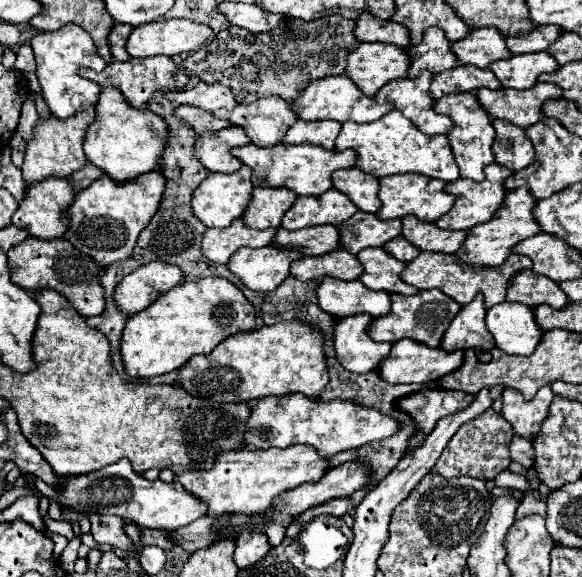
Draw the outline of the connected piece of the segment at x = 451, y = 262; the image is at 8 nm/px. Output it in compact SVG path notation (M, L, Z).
M421 252L411 264L405 266L405 270L399 274L399 278L411 286L415 286L417 290L427 290L427 288L437 288L443 294L447 294L449 298L453 298L457 304L465 306L473 300L475 294L483 294L485 296L485 308L491 308L499 302L505 302L505 290L507 284L511 280L513 272L519 272L523 268L531 268L531 260L527 256L519 256L519 254L511 254L505 264L501 266L493 266L493 268L471 268L467 264L463 264L461 260L457 260L453 254L441 254L441 252Z

